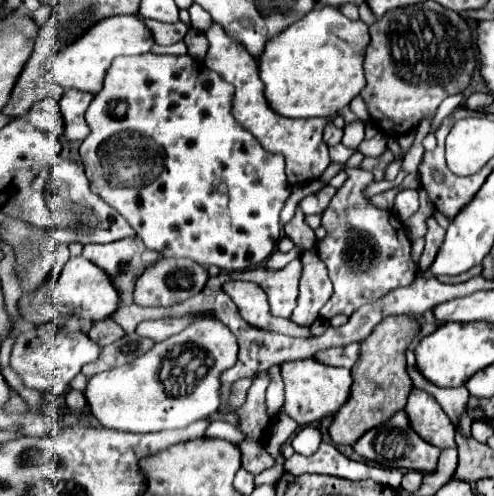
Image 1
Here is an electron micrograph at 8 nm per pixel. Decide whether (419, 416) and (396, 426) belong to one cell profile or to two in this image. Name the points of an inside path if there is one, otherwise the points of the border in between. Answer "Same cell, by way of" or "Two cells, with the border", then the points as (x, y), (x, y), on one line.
Two cells, with the border (403, 411), (408, 417), (412, 430), (422, 440), (428, 442), (428, 444), (441, 449)

